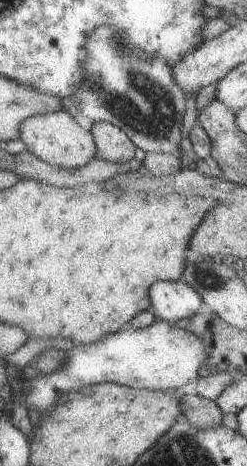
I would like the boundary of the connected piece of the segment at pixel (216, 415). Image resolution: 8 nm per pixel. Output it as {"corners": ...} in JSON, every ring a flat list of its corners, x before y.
{"corners":[[182,394,179,399,184,419,197,428,213,428,222,425,223,411,215,400,207,400,202,396]]}

